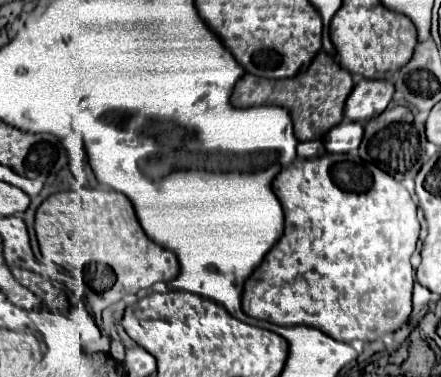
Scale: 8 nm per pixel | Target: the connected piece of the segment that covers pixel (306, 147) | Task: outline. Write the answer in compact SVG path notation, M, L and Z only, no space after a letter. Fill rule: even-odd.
M309 140L309 142L299 142L297 144L297 154L301 158L317 158L323 156L327 150L323 148L321 140Z

